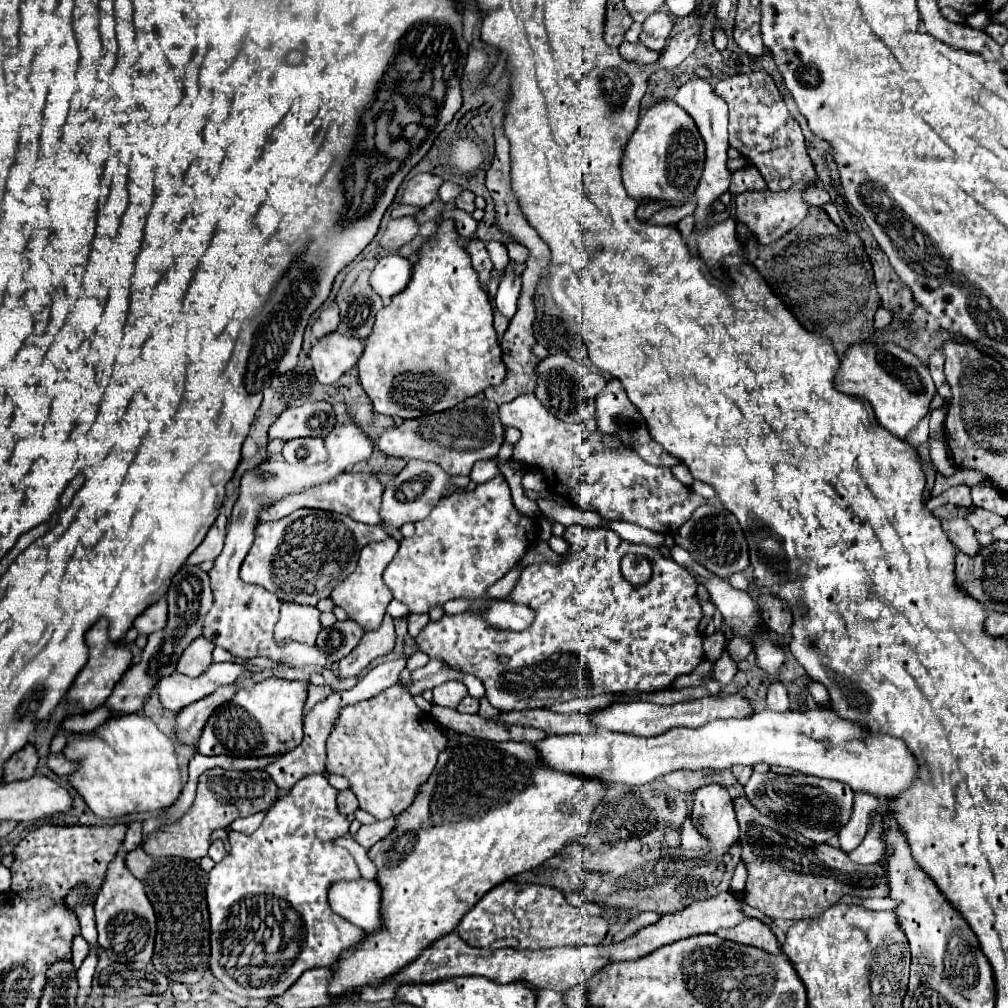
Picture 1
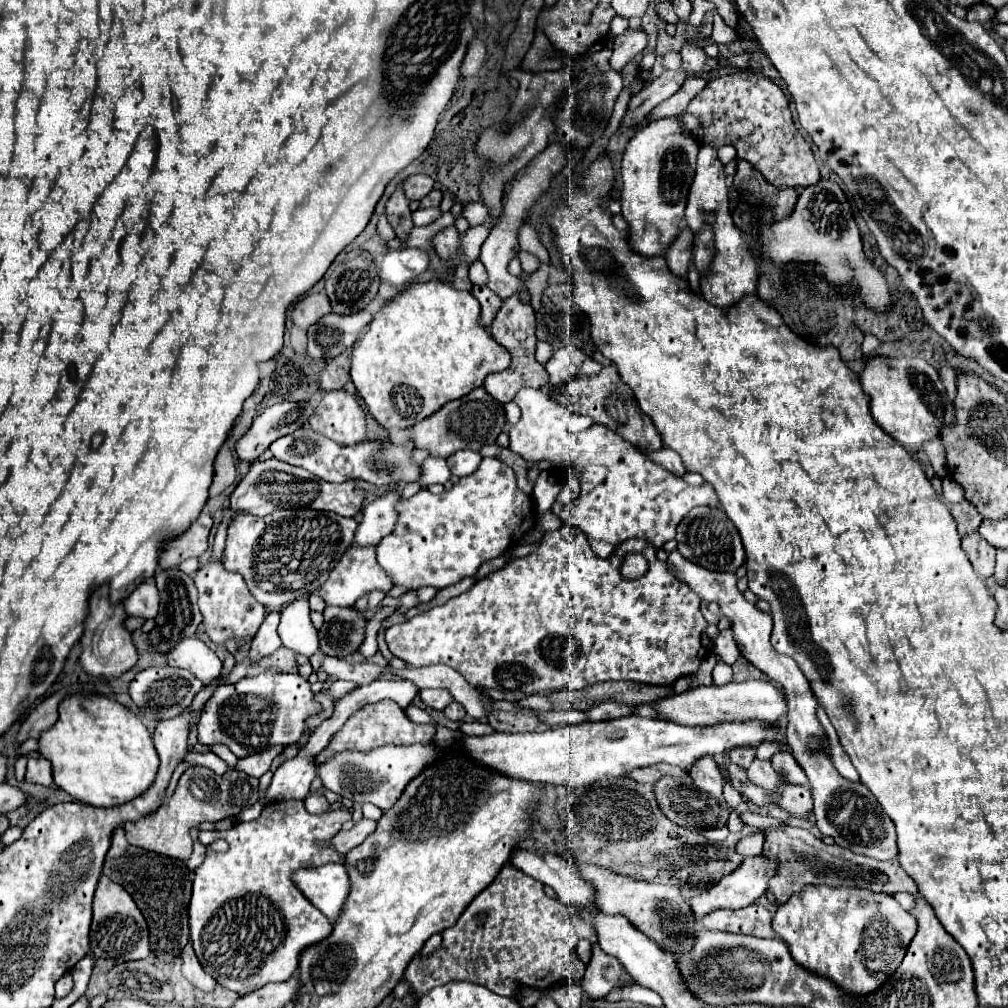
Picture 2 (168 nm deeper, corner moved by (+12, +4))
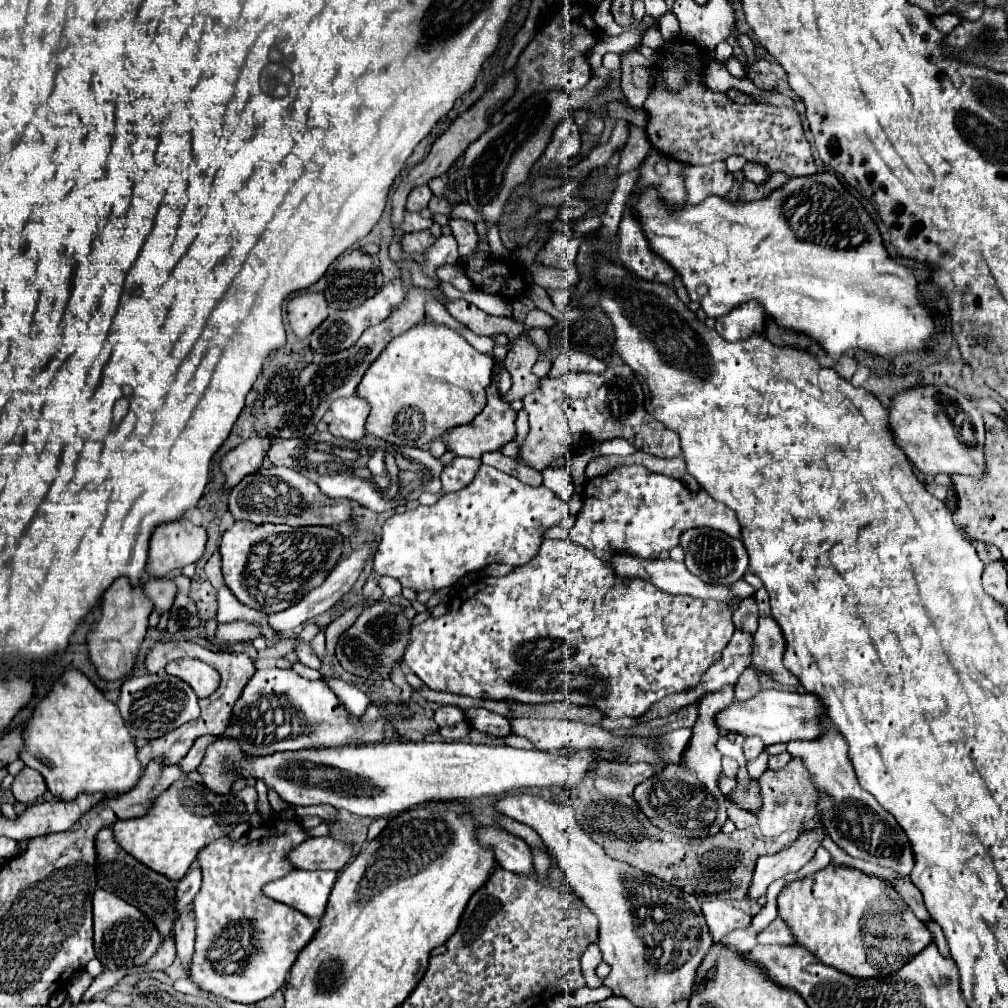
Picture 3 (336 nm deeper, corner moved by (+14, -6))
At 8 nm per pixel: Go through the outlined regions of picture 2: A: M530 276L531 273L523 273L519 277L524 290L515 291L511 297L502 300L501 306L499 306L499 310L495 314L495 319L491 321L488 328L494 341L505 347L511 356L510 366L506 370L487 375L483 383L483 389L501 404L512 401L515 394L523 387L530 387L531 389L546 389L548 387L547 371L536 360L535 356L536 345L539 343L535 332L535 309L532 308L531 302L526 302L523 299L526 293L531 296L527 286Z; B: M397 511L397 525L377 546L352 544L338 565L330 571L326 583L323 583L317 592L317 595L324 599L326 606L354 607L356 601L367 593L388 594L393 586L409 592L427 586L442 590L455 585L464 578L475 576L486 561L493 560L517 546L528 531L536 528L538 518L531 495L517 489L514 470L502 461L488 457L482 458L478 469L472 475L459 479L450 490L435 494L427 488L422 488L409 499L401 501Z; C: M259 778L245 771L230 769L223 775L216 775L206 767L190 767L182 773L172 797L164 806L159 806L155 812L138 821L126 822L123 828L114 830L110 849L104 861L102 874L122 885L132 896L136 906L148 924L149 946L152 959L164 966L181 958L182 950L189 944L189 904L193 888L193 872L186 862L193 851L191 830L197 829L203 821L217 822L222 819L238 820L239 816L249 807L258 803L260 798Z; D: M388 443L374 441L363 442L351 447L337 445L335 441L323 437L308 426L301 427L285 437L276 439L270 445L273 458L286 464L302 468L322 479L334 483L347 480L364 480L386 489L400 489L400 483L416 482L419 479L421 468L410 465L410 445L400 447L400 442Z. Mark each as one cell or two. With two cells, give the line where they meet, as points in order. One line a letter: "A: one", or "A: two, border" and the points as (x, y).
A: one
B: two, border (377, 546), (377, 564), (393, 585)
C: two, border (123, 828), (124, 836), (131, 844), (179, 858), (185, 862)
D: one

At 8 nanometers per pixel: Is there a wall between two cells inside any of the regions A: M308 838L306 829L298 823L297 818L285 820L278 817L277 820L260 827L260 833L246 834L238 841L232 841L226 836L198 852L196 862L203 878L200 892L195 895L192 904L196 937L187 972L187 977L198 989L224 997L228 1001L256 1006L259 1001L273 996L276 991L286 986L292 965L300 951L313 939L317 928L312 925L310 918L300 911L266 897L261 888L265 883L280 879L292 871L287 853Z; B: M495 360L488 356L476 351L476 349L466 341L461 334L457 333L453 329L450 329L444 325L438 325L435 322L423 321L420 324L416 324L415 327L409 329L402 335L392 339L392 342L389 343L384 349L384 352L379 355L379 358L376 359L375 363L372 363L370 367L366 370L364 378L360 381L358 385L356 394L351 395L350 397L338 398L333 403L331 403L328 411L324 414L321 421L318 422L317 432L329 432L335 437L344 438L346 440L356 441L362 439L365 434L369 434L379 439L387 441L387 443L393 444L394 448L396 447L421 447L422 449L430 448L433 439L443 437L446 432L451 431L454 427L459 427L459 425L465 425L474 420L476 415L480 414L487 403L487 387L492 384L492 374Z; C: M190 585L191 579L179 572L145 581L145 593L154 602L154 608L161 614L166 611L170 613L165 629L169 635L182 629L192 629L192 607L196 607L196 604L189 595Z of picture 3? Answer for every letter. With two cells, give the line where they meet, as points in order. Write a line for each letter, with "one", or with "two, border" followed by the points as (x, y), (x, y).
A: one
B: two, border (356, 394), (363, 398), (370, 408), (364, 421), (365, 433)
C: two, border (173, 575), (176, 593), (169, 610)

